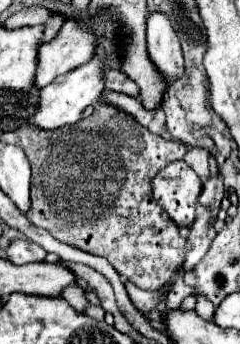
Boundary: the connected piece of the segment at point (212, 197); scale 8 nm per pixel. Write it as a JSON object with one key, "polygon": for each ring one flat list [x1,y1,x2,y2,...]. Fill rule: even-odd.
{"polygon":[[214,175,204,183,200,203,210,207,210,209,220,209,220,201,224,199,224,179,222,175]]}

